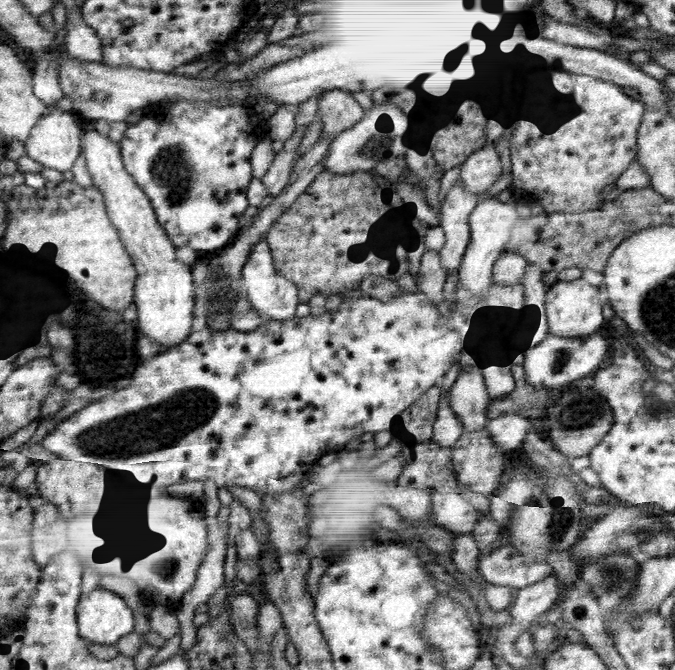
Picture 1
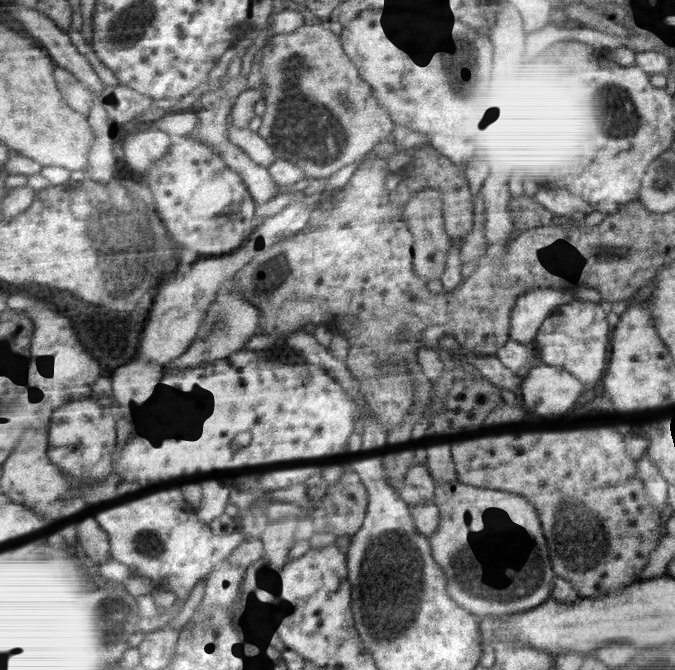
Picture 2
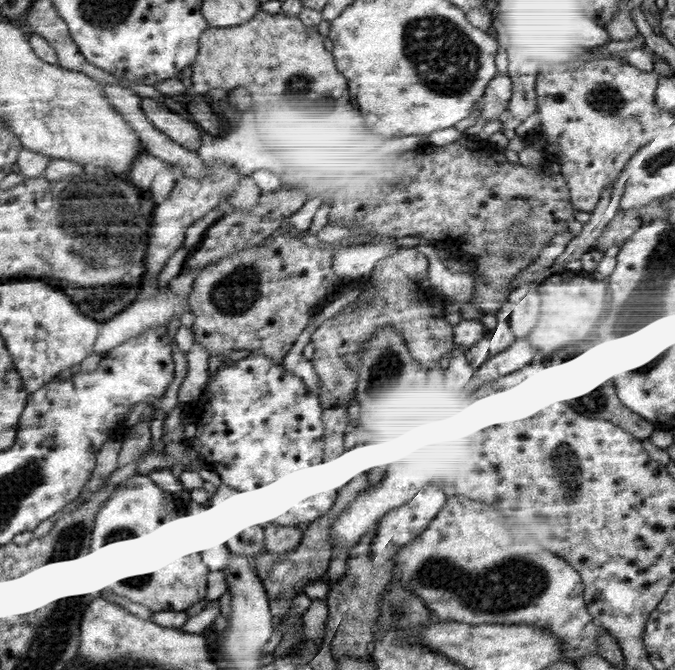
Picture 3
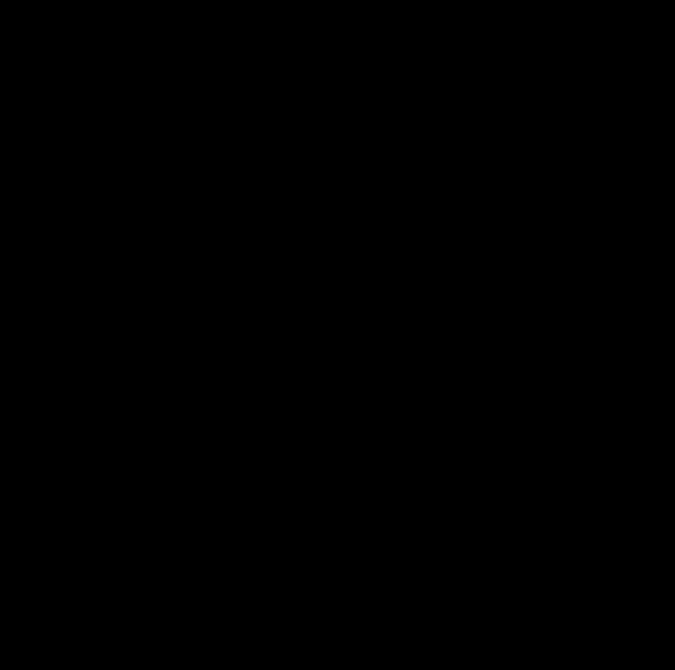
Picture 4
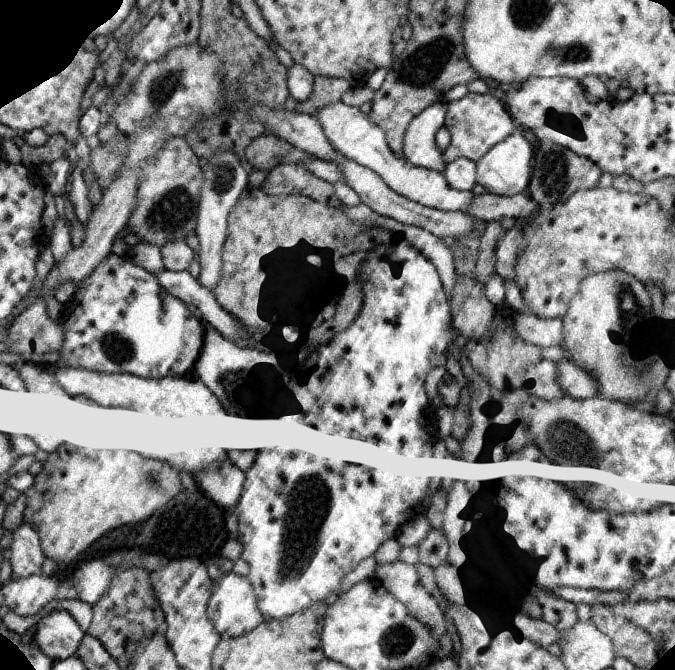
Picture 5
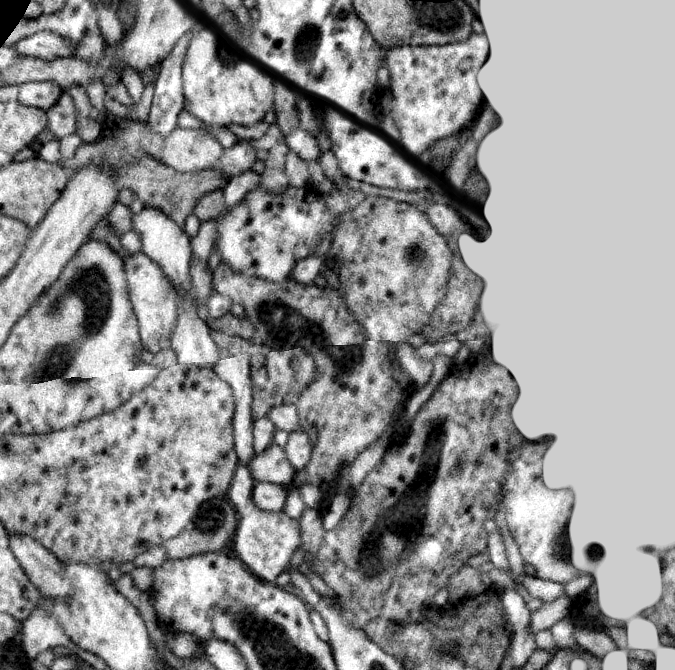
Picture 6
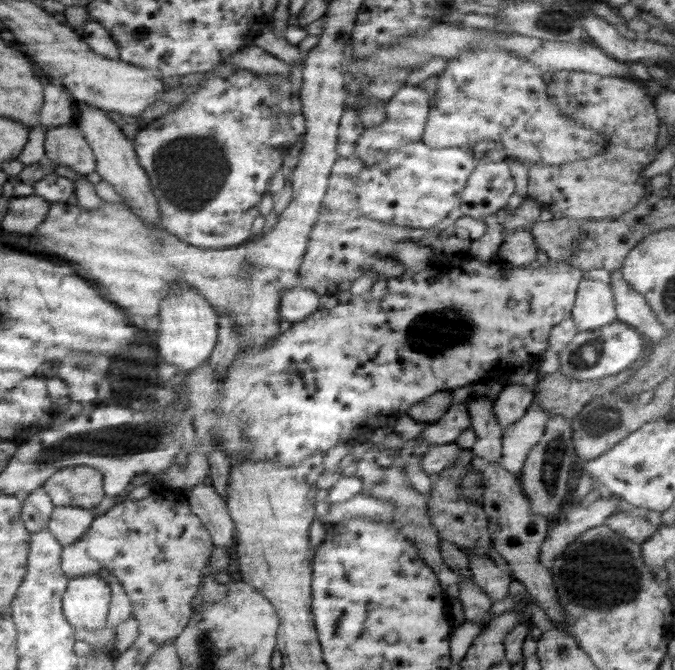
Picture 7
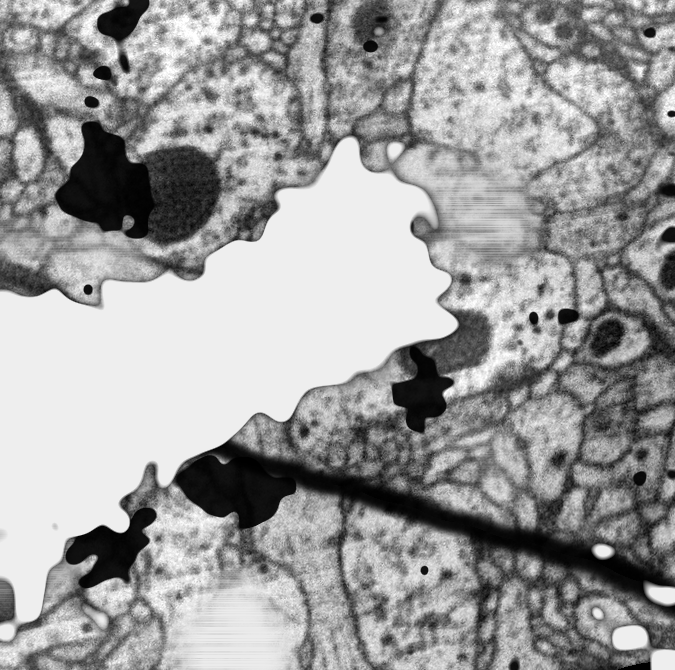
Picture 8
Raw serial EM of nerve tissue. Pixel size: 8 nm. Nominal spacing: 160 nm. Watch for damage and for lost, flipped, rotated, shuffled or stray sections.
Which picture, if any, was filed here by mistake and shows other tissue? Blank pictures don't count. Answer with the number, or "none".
none

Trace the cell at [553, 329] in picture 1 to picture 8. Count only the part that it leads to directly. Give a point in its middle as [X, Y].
[590, 300]

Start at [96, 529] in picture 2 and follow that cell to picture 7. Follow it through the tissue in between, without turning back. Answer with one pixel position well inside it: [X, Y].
[69, 525]

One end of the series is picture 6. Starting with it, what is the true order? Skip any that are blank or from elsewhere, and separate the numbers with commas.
6, 3, 2, 5, 1, 7, 8

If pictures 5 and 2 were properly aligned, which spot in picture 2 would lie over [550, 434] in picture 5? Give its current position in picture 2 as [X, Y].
[389, 549]

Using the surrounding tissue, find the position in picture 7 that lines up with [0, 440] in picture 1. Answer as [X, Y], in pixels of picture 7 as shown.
[14, 441]

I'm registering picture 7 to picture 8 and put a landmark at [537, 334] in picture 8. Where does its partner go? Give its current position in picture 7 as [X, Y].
[543, 334]

